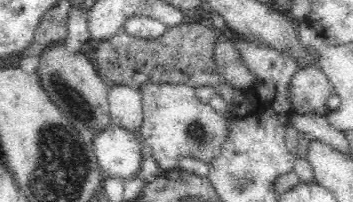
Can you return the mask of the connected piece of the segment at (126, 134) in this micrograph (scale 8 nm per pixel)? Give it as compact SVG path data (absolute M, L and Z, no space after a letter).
M110 125L99 130L93 136L91 149L96 154L96 160L105 178L110 176L111 178L120 178L121 180L128 181L133 179L135 172L141 170L141 146L142 142L139 140L138 133L132 133L125 128Z

